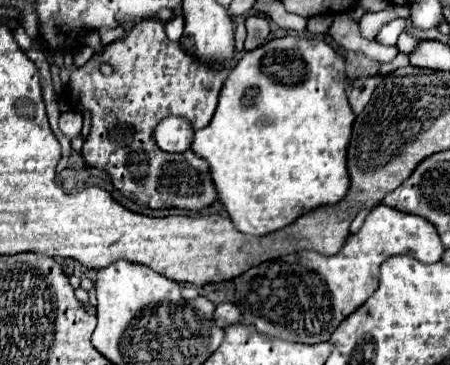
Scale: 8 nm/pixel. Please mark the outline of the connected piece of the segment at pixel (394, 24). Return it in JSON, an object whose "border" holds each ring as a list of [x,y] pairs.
{"border":[[[393,19],[393,21],[385,23],[379,29],[375,41],[381,43],[381,45],[395,45],[397,43],[397,37],[399,37],[399,31],[403,31],[403,19]]]}

